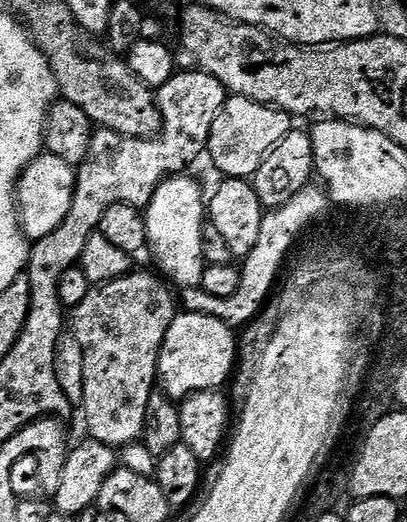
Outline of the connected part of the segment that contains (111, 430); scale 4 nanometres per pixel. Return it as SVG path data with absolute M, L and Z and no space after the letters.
M133 270L106 284L89 287L86 298L70 312L70 334L78 338L78 346L82 346L82 411L87 435L117 450L140 440L146 402L158 384L162 342L166 330L170 330L170 322L178 314L178 300L172 297L173 289L152 272Z

